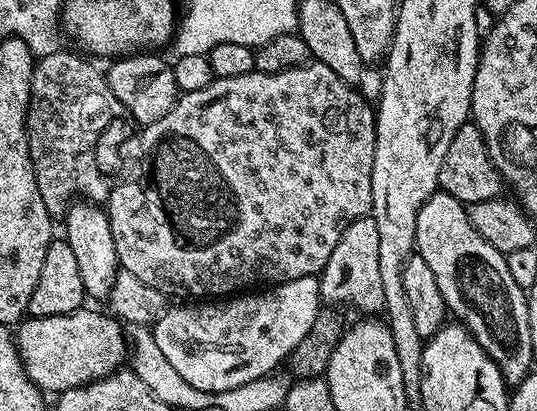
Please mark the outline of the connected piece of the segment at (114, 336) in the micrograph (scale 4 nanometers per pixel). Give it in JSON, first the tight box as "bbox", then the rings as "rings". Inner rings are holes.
{"bbox":[16,306,126,394],"rings":[[[82,306],[71,314],[29,316],[16,325],[17,352],[21,355],[25,373],[31,378],[36,388],[40,388],[46,394],[60,394],[89,384],[92,380],[101,380],[104,376],[110,376],[112,372],[118,371],[126,363],[126,329],[122,321],[115,316],[102,312],[92,312],[89,306]]]}

